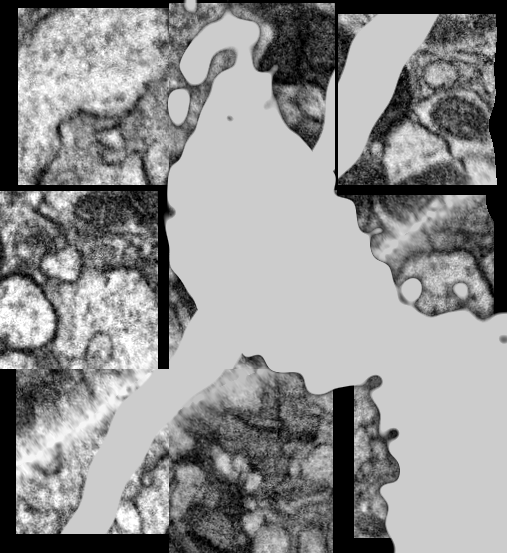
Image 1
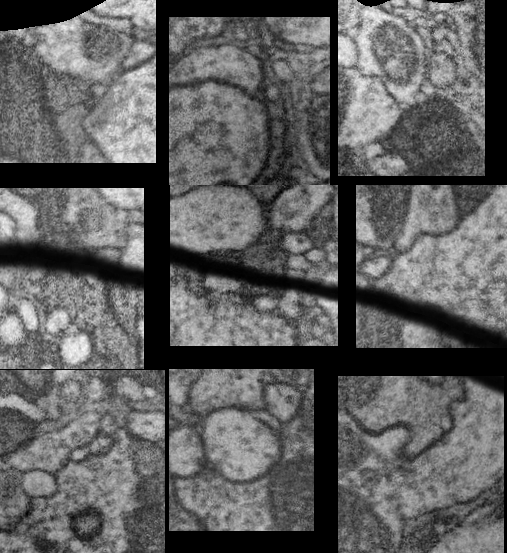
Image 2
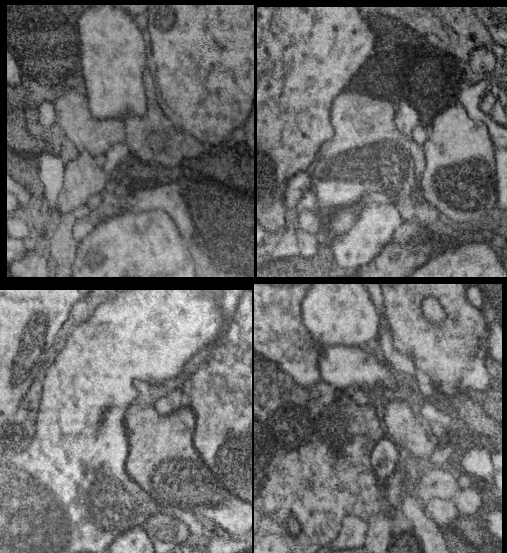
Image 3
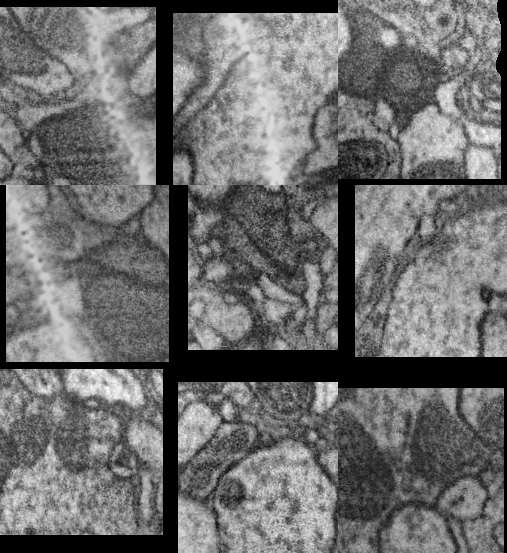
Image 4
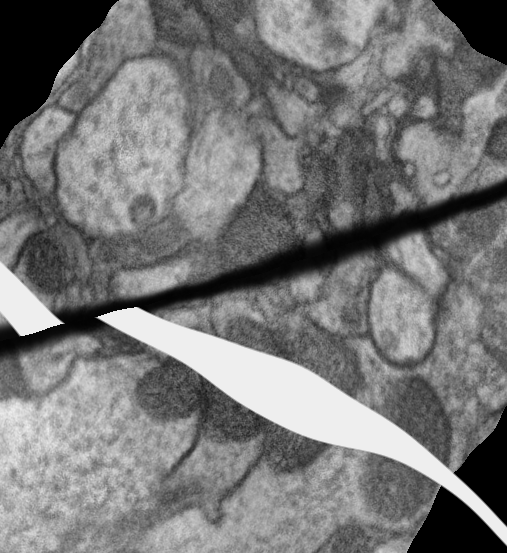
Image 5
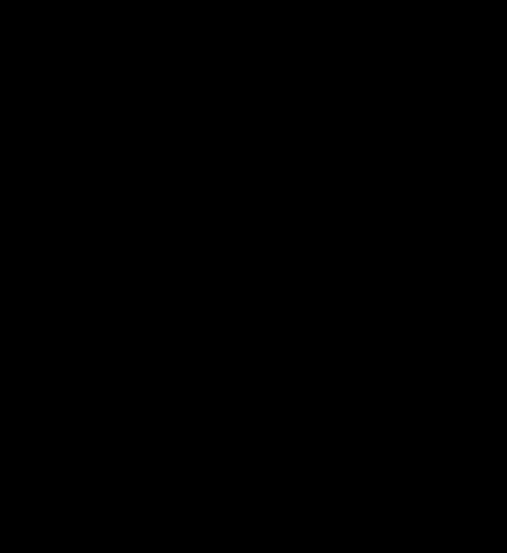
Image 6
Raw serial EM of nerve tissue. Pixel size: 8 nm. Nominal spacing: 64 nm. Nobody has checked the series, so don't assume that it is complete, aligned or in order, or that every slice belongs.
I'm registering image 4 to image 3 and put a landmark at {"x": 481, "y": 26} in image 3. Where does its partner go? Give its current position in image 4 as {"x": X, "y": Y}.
{"x": 453, "y": 22}

